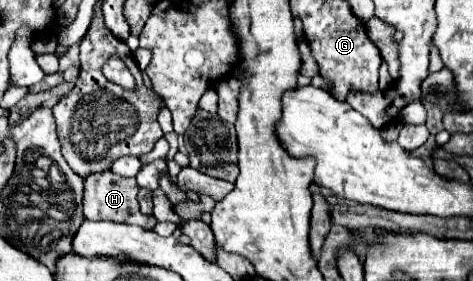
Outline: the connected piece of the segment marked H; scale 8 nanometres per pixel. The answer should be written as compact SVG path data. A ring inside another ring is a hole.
M110 169L102 173L90 173L84 179L84 217L88 221L112 221L112 223L128 223L128 225L140 225L142 229L154 229L156 219L150 215L142 215L138 207L138 185L136 179L128 179L122 175L112 173Z

